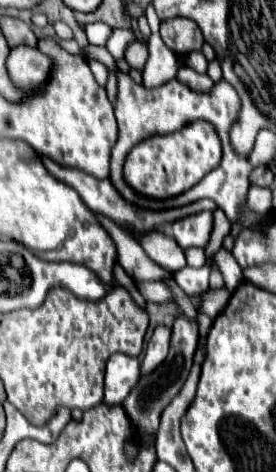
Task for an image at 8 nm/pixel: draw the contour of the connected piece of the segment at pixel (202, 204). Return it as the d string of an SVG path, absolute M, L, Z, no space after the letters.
M40 156L40 158L42 158L42 162L44 162L44 166L48 168L48 172L50 172L54 178L58 178L60 182L72 186L72 188L80 194L80 198L86 202L86 206L88 206L92 212L102 212L104 216L112 218L112 220L114 220L118 226L122 226L122 228L132 228L132 230L138 230L138 232L148 232L148 230L156 230L156 228L162 226L164 222L172 222L172 220L178 220L178 218L188 216L188 214L196 214L196 212L202 212L202 210L214 210L214 208L216 208L216 204L214 204L212 200L196 200L196 202L192 202L192 204L186 204L184 208L180 206L180 208L170 208L170 210L148 210L148 208L140 208L140 206L130 204L128 200L124 200L122 194L114 188L112 180L108 180L108 178L106 178L106 180L96 180L94 176L90 176L90 174L86 174L86 172L80 172L80 170L76 170L76 168L66 168L66 166L54 164L48 156Z

